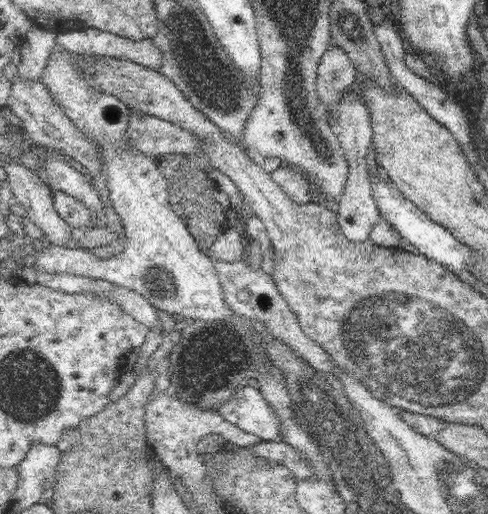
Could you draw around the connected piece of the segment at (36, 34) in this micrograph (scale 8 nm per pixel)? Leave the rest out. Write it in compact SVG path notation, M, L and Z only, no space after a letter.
M32 26L21 44L22 62L18 65L18 75L26 80L39 80L45 72L48 56L57 44L57 33Z

